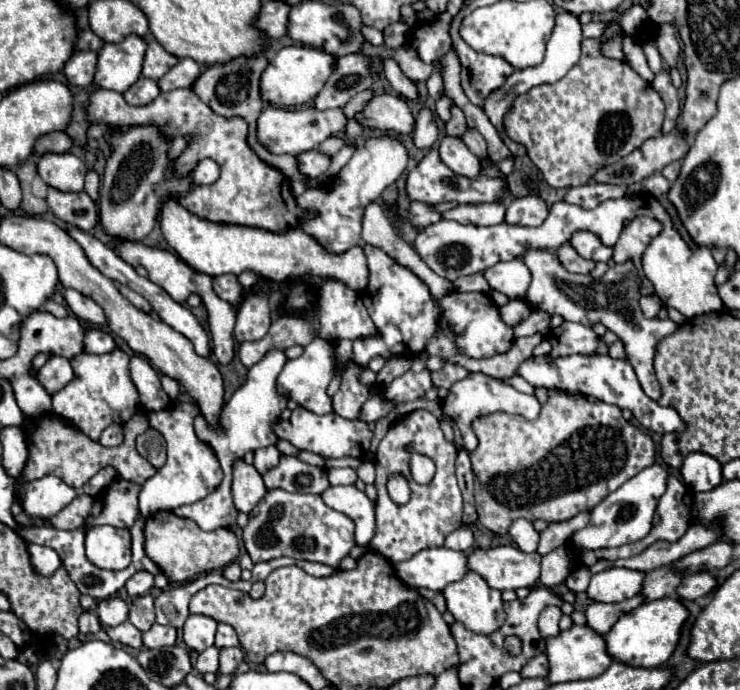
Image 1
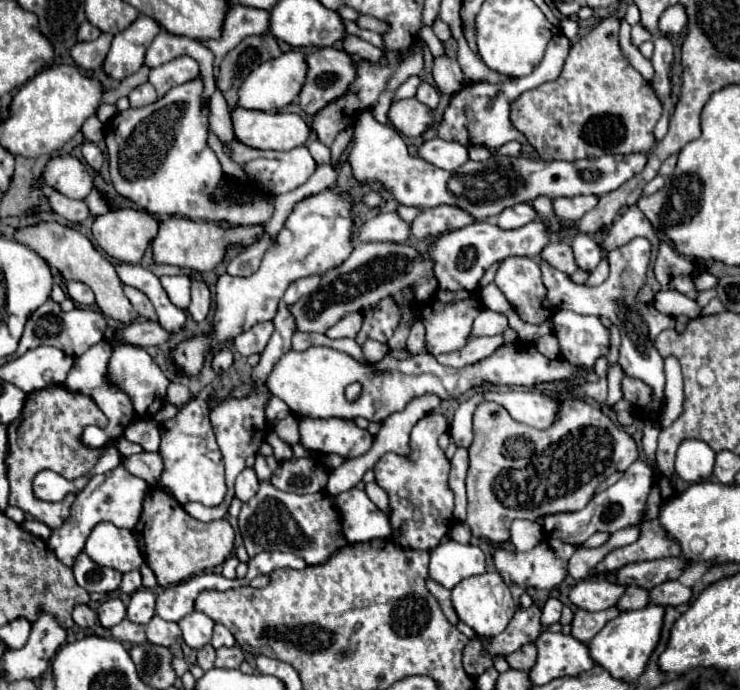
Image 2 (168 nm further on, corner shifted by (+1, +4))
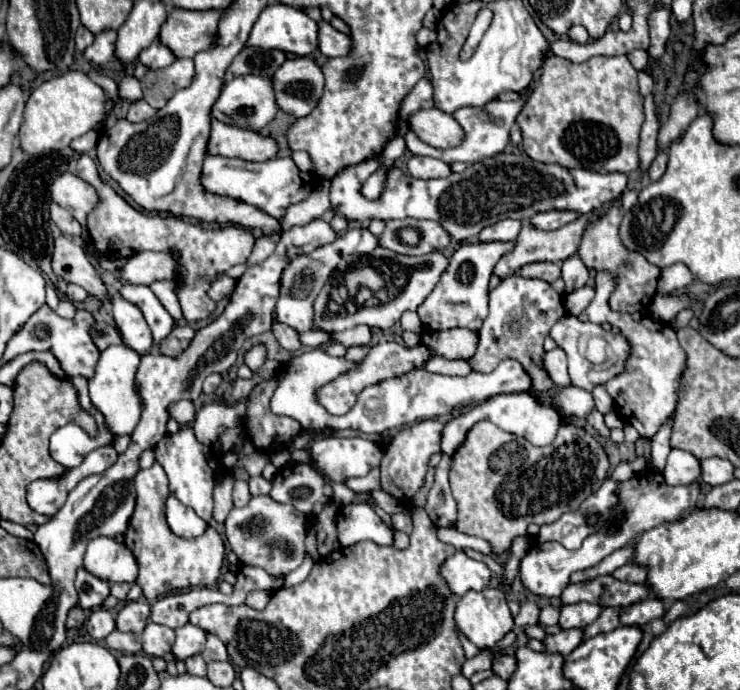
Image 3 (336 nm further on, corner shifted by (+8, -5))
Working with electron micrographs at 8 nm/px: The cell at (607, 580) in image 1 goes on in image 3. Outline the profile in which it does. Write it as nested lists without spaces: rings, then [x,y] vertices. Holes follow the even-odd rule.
[[[577,602],[577,604],[565,604],[561,606],[561,628],[585,628],[597,620],[601,614],[601,606],[589,604],[589,602]]]

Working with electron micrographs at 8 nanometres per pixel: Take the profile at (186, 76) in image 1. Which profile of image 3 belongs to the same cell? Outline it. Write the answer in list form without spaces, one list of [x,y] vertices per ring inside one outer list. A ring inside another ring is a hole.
[[[179,58],[163,70],[147,70],[141,80],[143,100],[153,108],[163,108],[165,102],[181,88],[187,88],[193,80],[193,60]]]

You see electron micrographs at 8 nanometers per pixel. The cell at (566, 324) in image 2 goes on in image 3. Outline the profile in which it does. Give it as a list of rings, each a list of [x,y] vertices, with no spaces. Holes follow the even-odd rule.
[[[565,314],[563,318],[559,318],[549,334],[557,342],[557,346],[563,348],[567,354],[571,386],[591,392],[593,386],[605,384],[619,372],[623,372],[623,362],[627,360],[629,344],[621,334],[605,332],[599,324],[581,322],[577,316],[571,316],[571,314]]]

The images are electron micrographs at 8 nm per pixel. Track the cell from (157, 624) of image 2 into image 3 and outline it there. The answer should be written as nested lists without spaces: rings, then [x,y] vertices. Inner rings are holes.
[[[149,622],[141,634],[143,652],[147,656],[167,656],[173,648],[173,642],[175,642],[175,632],[155,622]]]

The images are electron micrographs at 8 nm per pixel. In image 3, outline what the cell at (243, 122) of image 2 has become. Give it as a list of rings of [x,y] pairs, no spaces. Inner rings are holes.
[[[213,120],[207,152],[227,158],[263,162],[277,156],[279,144],[271,136],[263,136],[255,130],[227,126],[219,120]]]

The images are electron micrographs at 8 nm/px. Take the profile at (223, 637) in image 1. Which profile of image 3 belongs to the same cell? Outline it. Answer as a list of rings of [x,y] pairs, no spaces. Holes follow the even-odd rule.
[[[207,634],[207,644],[205,644],[205,650],[203,650],[203,660],[205,660],[205,662],[227,660],[225,644],[223,644],[215,634]]]

